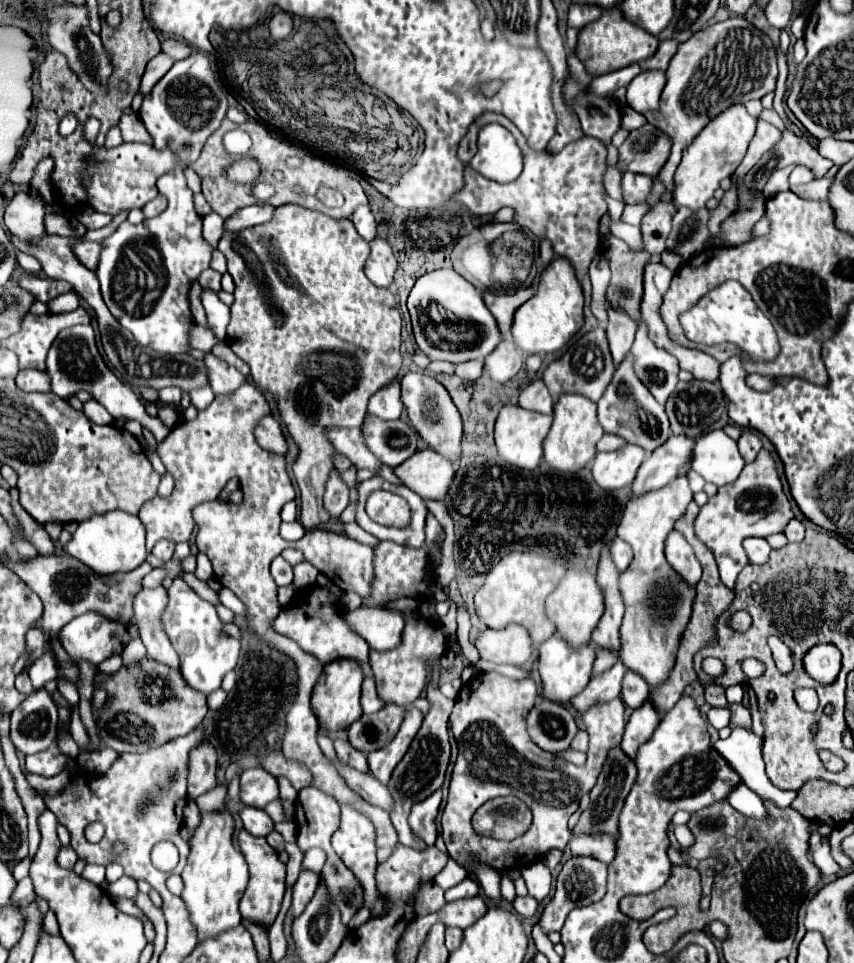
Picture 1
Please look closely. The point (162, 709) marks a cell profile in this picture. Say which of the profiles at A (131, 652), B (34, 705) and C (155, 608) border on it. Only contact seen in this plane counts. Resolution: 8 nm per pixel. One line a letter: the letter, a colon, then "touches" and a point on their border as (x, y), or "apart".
A: touches (135, 661)
B: apart
C: touches (163, 662)

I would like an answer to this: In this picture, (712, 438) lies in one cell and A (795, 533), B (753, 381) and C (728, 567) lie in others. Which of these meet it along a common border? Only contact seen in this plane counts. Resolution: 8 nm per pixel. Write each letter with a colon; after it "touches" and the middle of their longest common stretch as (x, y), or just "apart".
A: apart
B: apart
C: touches (735, 479)

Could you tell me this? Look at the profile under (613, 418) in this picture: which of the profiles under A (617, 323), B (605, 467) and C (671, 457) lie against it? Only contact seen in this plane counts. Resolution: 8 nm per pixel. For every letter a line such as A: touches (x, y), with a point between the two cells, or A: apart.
A: touches (621, 361)
B: touches (638, 445)
C: touches (661, 445)

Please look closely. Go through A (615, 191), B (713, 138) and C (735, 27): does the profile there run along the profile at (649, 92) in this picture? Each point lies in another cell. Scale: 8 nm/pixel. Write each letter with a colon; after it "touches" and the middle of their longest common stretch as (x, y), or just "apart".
A: apart
B: apart
C: touches (661, 93)

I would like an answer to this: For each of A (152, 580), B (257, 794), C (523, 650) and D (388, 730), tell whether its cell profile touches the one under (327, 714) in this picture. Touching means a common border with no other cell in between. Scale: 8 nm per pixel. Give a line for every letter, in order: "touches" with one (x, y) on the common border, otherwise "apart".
A: apart
B: apart
C: apart
D: touches (355, 721)

